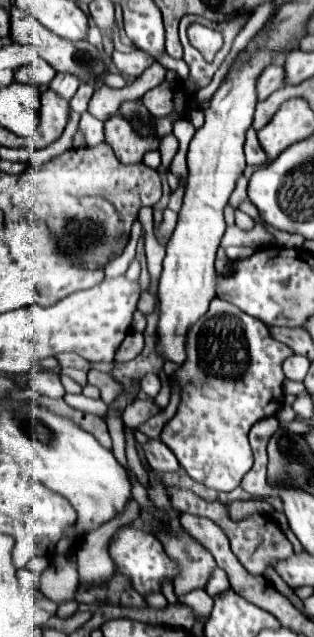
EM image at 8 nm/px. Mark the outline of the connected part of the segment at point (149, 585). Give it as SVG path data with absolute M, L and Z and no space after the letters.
M122 528L118 530L108 546L110 558L114 560L114 566L118 570L118 574L126 574L126 578L130 578L130 584L134 586L134 590L138 590L138 594L146 596L152 592L162 592L162 584L166 580L174 580L180 574L180 568L176 566L176 562L164 554L164 546L160 544L160 540L144 530L138 528Z

